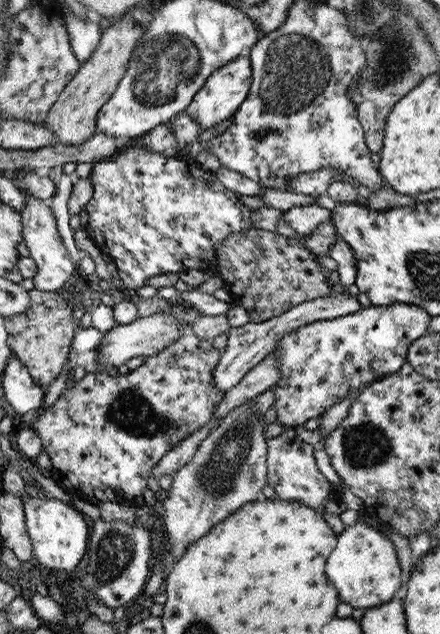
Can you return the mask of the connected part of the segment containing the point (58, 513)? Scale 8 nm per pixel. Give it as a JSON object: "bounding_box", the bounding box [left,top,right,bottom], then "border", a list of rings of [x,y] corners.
{"bounding_box":[22,497,89,571],"border":[[[27,497],[22,501],[26,532],[31,540],[32,560],[49,569],[73,571],[89,548],[89,528],[83,520],[83,514],[72,506],[58,499]]]}

